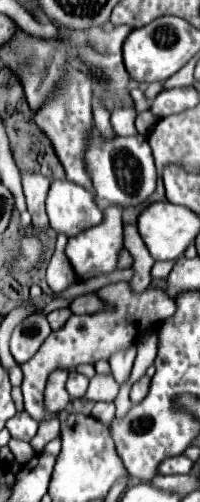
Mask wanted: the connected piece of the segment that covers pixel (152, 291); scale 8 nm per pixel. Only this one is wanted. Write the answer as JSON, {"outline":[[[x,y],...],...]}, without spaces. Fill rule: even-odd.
{"outline":[[[116,282],[110,286],[104,286],[98,290],[98,296],[106,300],[112,310],[102,314],[88,314],[88,316],[70,316],[70,320],[56,332],[52,332],[46,342],[40,346],[40,350],[22,364],[24,372],[24,410],[36,420],[36,422],[48,422],[52,418],[58,418],[58,414],[52,414],[44,406],[44,386],[46,378],[56,368],[76,368],[78,364],[94,364],[98,360],[108,360],[114,350],[130,346],[144,330],[150,326],[164,322],[166,318],[174,316],[176,302],[166,298],[166,292],[162,288],[146,288],[142,294],[130,292],[128,282]]]}

